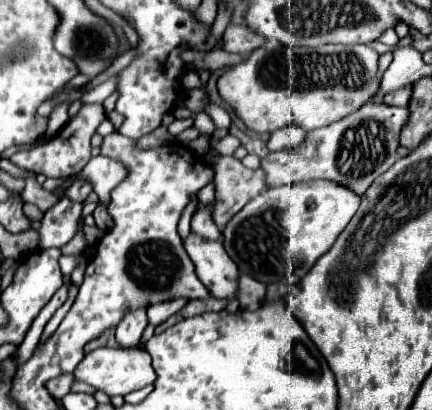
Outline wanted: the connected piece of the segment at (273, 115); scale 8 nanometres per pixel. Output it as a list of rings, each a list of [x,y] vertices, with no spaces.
[[[322,45],[322,47],[282,47],[268,51],[268,69],[266,69],[266,51],[264,47],[256,49],[246,61],[230,67],[218,79],[218,91],[226,103],[234,107],[238,117],[256,133],[272,133],[278,127],[296,123],[312,131],[334,123],[356,109],[360,109],[368,99],[378,91],[378,53],[368,45]]]

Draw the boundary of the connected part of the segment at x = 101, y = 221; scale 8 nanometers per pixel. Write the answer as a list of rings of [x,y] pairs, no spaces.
[[[100,201],[98,202],[97,208],[93,212],[93,216],[95,224],[101,229],[108,230],[112,228],[112,225],[114,225],[107,209]]]

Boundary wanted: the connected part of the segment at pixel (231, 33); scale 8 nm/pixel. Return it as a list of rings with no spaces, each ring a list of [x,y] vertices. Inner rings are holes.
[[[230,25],[224,31],[224,49],[230,53],[250,53],[260,47],[266,39],[258,33],[248,31],[246,25]]]

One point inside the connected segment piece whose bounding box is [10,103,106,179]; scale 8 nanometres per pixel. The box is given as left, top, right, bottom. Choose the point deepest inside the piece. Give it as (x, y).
(68, 151)

